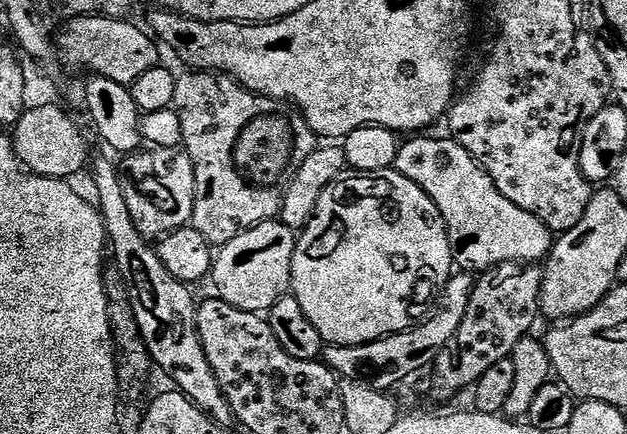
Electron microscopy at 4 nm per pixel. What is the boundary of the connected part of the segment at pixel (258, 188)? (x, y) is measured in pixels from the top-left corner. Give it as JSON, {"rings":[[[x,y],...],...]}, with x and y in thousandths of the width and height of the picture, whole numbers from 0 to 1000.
{"rings":[[[305,164],[303,173],[289,177],[281,196],[281,224],[278,226],[276,251],[284,258],[287,290],[292,297],[292,320],[289,336],[295,355],[301,357],[309,382],[309,406],[313,426],[309,429],[309,500],[306,518],[337,565],[352,565],[370,555],[384,532],[394,532],[397,523],[407,523],[416,514],[427,514],[442,507],[450,493],[450,465],[459,454],[461,433],[467,424],[478,380],[491,371],[491,362],[499,348],[507,346],[510,323],[501,309],[499,297],[488,283],[482,258],[467,242],[458,242],[448,228],[431,228],[426,219],[407,219],[405,212],[386,200],[364,173],[349,173],[340,164]]]}

